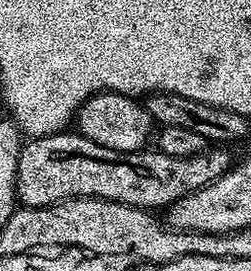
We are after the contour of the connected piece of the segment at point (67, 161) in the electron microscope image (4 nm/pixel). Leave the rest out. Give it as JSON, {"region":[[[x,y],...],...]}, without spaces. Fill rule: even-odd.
{"region":[[[76,131],[55,133],[49,137],[33,137],[24,141],[24,149],[20,153],[22,188],[18,193],[19,200],[30,208],[46,208],[74,197],[100,197],[104,201],[126,203],[139,209],[164,211],[178,199],[214,183],[214,179],[218,179],[234,164],[234,157],[231,157],[229,150],[224,147],[212,147],[186,159],[178,159],[174,155],[159,151],[148,152],[110,151],[110,147],[98,147],[98,143],[81,137]]]}

